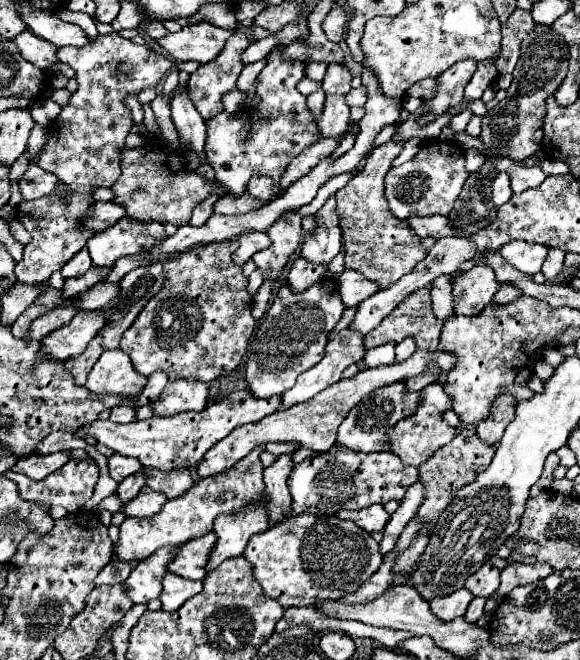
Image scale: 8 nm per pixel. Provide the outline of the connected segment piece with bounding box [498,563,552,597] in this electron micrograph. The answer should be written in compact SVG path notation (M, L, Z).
M510 563L502 571L502 583L498 589L498 595L506 597L514 587L518 585L528 585L534 581L540 581L552 573L550 565L544 563L534 563L534 565L522 565L522 563Z

